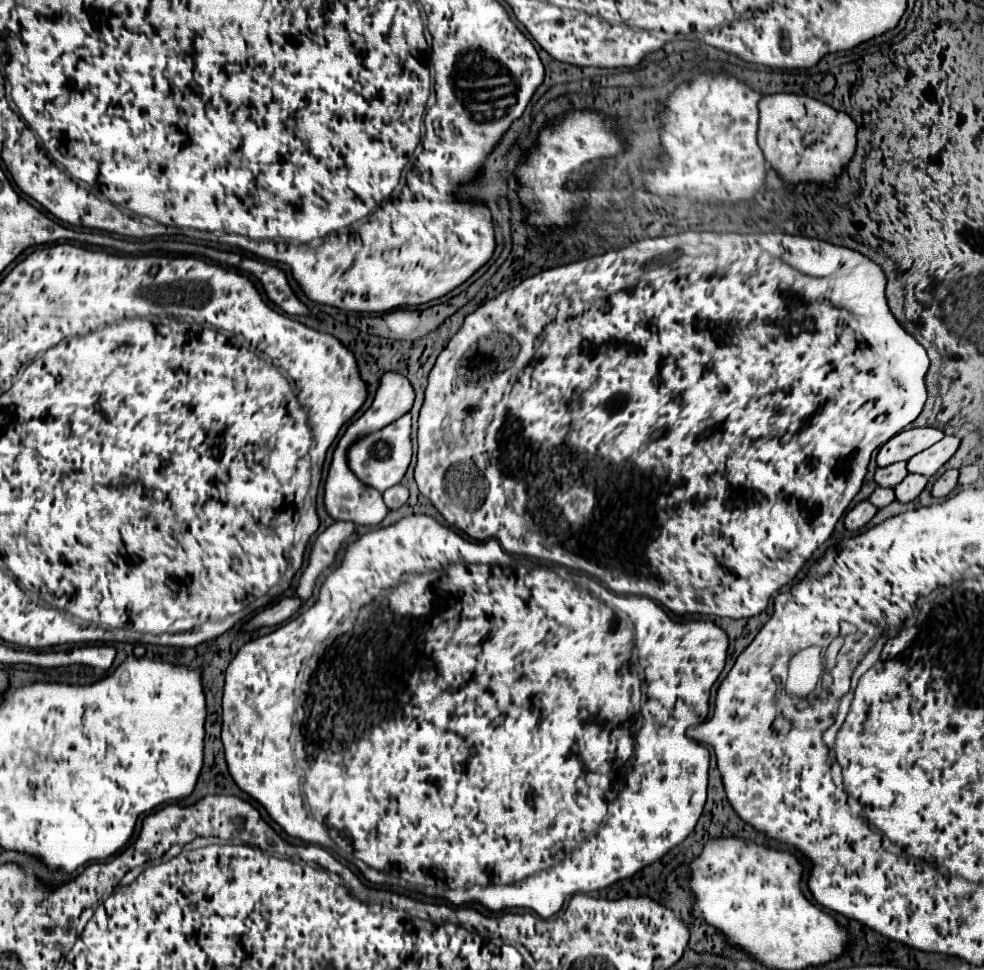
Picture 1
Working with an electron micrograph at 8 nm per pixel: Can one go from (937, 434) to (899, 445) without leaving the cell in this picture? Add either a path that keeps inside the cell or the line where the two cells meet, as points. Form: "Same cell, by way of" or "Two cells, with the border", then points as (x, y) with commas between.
Same cell, by way of (897, 442)

